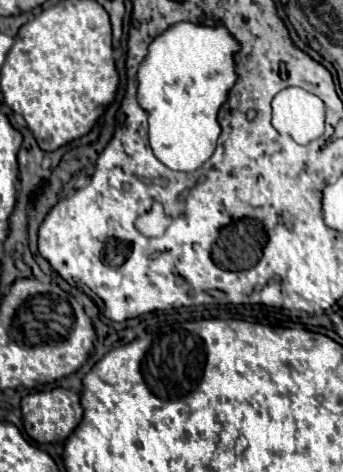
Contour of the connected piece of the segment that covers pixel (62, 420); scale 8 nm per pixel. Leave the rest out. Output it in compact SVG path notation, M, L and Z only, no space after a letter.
M52 388L48 392L28 394L22 398L20 408L22 408L24 430L34 442L64 442L82 420L80 396L66 388Z

